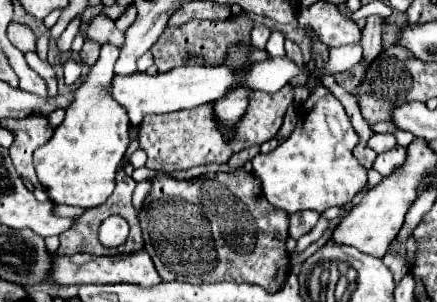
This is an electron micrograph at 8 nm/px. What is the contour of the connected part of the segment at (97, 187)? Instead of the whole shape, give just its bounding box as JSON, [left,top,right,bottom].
[33,44,129,208]

